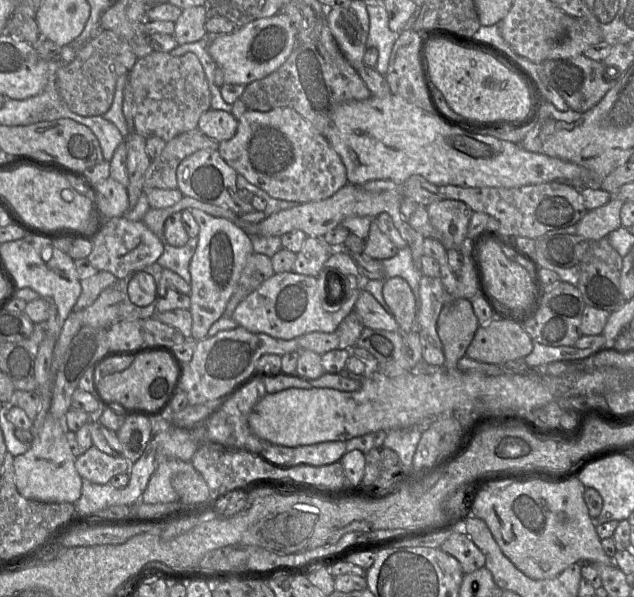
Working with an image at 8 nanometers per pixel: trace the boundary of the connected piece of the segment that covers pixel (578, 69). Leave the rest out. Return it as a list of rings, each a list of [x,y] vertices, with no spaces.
[[[583,54],[565,59],[546,60],[543,67],[549,84],[575,112],[583,113],[595,107],[615,84],[607,79],[607,66],[603,62],[592,60]]]

